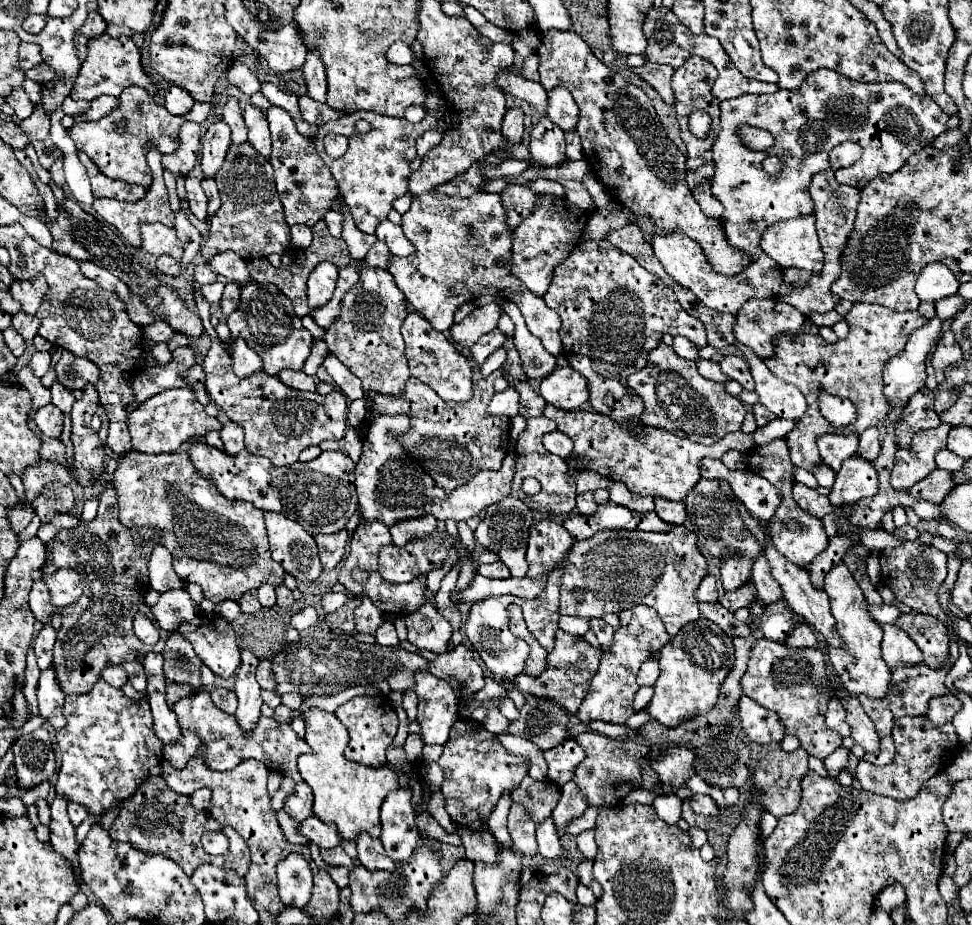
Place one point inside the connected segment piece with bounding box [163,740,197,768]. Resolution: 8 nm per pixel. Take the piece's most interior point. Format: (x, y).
(178, 755)

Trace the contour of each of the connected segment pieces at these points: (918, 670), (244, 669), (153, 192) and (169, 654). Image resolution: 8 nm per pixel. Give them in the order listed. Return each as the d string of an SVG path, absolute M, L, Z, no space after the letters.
M947 658L941 668L929 668L927 664L917 664L917 666L899 666L891 670L891 684L889 690L883 698L869 698L865 694L859 694L857 700L861 702L863 710L869 714L869 718L875 722L877 734L889 736L895 720L901 716L921 716L927 712L927 702L935 696L945 696L945 694L953 694L947 686L945 686L945 676L951 668L951 660Z
M241 650L241 666L237 670L237 680L235 680L235 694L239 698L237 706L237 722L241 724L243 730L253 730L257 720L259 720L259 708L263 704L261 700L261 688L255 678L255 668L257 668L257 656L251 650Z
M153 146L149 152L147 152L147 164L153 172L153 186L149 188L149 192L145 194L143 200L137 200L137 202L119 202L119 200L111 200L111 198L95 198L93 202L93 210L105 220L109 222L111 226L115 226L123 236L125 240L131 244L131 246L141 246L141 232L139 232L139 224L141 222L161 222L165 226L173 226L175 222L175 216L173 216L173 210L169 206L169 196L167 196L167 188L165 188L165 182L163 182L163 166L161 166L161 152Z
M171 632L167 638L167 646L161 652L165 658L165 678L177 684L191 684L193 688L201 688L201 668L203 662L195 654L191 642L181 636L181 632Z

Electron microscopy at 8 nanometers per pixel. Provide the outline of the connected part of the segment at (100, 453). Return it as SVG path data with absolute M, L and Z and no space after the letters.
M87 384L83 388L83 398L75 402L71 410L73 418L73 430L71 440L75 446L75 478L81 486L89 486L93 478L101 476L105 466L105 448L97 436L97 432L91 428L91 418L97 410L99 396L93 384Z

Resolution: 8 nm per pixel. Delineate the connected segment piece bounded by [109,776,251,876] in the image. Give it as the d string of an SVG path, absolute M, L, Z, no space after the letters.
M151 776L145 786L137 788L137 792L121 802L121 812L117 820L111 824L109 834L115 840L129 842L133 848L147 852L147 854L161 854L171 858L175 864L181 866L185 874L193 874L193 870L201 864L215 864L219 868L229 868L237 870L241 876L247 874L247 868L251 860L245 854L223 854L223 856L213 856L207 854L201 846L201 834L207 830L217 830L215 820L203 812L195 810L189 802L189 796L173 792L161 776Z

